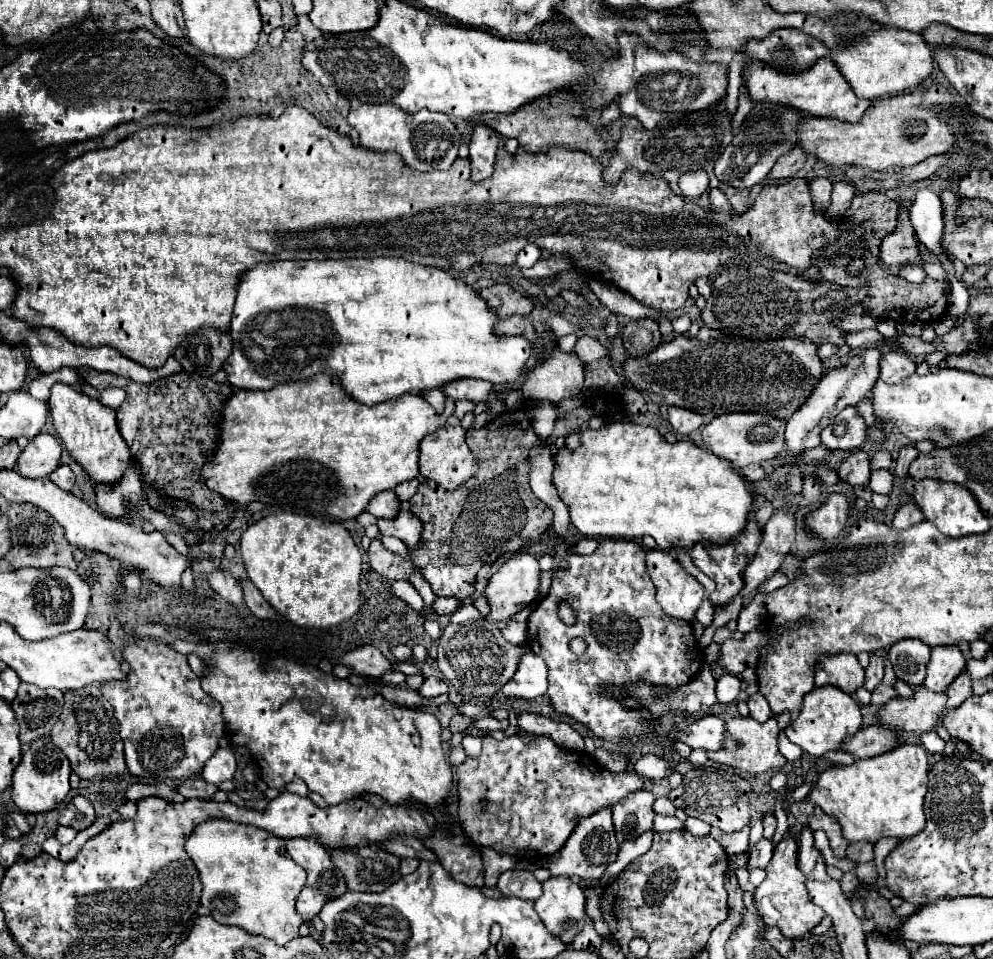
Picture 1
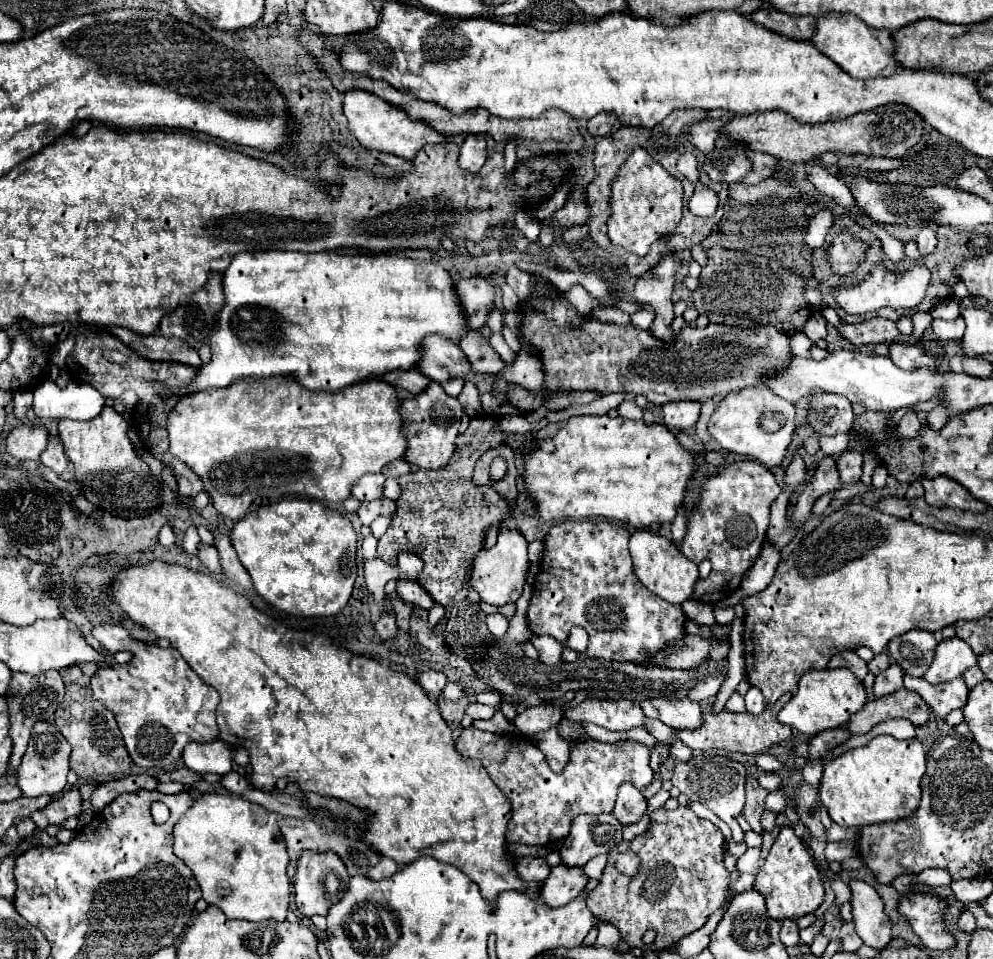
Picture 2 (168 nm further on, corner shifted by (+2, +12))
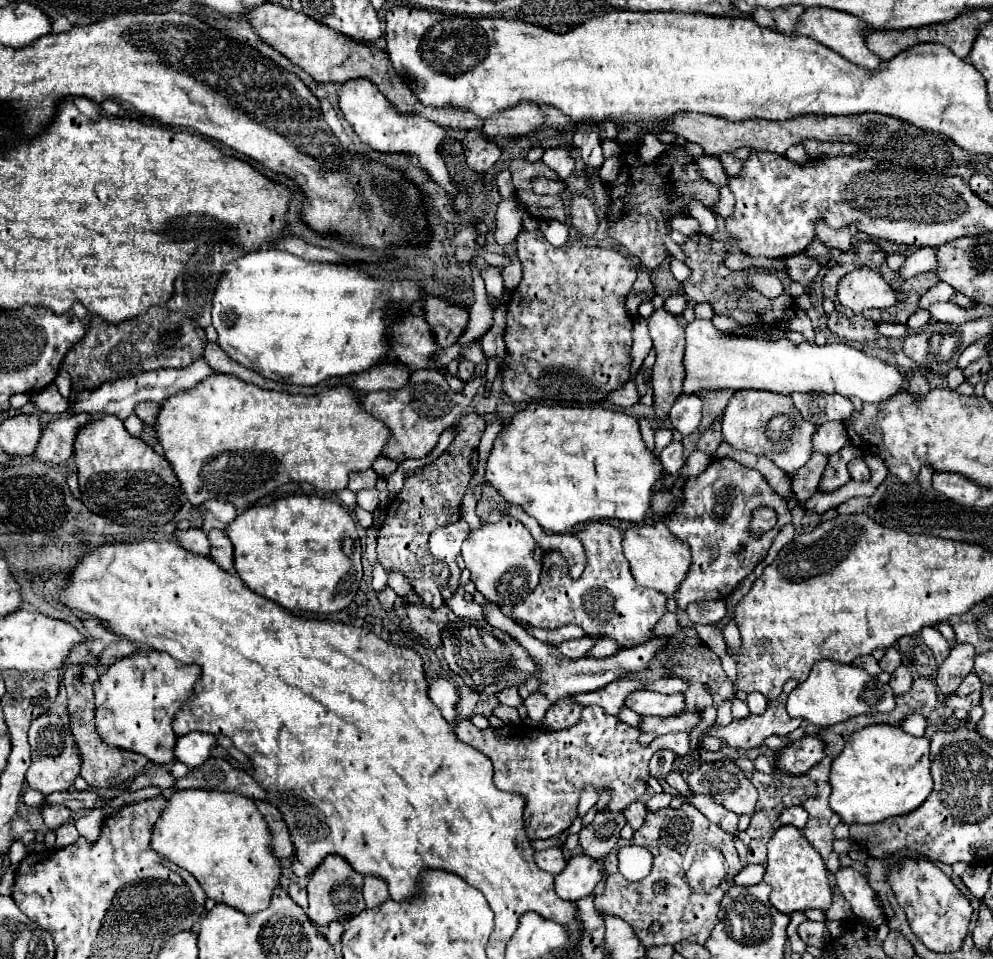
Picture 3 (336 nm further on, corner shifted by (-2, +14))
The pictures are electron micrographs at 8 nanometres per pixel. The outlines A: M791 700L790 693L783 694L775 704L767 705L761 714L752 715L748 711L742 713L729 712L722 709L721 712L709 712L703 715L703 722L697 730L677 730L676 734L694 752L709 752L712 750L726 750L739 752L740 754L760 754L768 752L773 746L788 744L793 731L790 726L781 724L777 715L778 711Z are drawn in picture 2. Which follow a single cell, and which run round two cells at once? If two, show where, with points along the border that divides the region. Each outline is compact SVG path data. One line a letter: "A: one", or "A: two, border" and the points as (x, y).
A: one

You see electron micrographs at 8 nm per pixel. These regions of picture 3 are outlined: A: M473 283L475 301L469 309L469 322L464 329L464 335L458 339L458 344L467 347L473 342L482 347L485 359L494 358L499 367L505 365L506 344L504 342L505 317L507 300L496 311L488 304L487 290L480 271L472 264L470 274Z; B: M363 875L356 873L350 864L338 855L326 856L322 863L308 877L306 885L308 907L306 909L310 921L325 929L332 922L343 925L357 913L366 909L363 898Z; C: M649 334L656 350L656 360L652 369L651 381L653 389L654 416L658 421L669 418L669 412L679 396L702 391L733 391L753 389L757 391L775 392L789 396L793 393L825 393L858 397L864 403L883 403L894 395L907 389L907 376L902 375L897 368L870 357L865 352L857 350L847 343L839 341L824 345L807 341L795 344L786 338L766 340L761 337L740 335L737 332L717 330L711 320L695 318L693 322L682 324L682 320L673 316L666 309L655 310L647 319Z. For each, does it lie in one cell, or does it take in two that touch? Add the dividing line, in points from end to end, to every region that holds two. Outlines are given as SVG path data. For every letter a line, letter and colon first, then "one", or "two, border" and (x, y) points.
A: two, border (493, 311), (492, 325), (475, 341)
B: one
C: two, border (684, 324), (684, 350), (682, 358), (684, 377), (681, 389), (683, 392)

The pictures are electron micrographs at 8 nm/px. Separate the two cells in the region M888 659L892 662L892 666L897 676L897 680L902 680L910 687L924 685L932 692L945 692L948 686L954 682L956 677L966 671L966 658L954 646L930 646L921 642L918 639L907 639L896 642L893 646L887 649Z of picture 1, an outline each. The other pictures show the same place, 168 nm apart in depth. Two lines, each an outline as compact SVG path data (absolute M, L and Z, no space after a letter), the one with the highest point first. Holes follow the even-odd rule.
M918 639L901 640L887 649L887 654L897 680L910 687L923 685L931 656L930 646Z
M957 645L933 646L923 685L932 692L945 692L956 677L965 673L966 665Z

